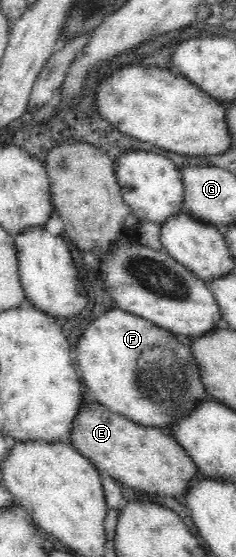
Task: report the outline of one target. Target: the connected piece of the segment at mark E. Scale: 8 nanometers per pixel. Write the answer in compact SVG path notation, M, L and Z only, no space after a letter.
M100 402L79 404L68 442L103 474L135 490L180 500L191 478L200 476L197 465L162 426L143 426L105 408Z

